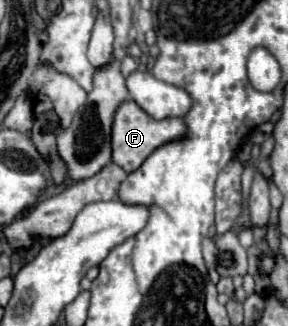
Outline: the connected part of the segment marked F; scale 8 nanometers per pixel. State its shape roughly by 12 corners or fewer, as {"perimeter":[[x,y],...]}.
{"perimeter":[[134,101],[116,109],[112,161],[136,171],[184,137],[182,119],[150,119]]}

